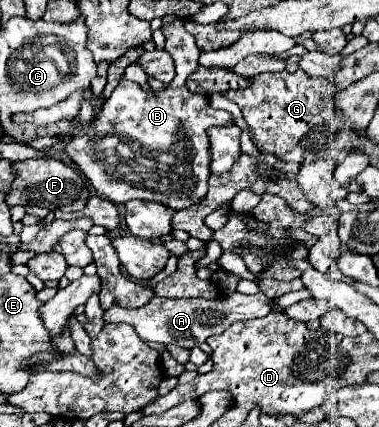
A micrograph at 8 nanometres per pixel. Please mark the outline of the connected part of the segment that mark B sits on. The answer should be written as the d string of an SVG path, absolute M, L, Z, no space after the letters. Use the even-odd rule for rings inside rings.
M173 20L161 30L165 34L165 50L174 60L175 80L165 90L149 94L141 90L139 84L123 78L95 120L95 136L127 136L143 144L143 148L91 148L91 136L89 146L85 144L87 136L73 136L75 140L69 144L71 148L63 148L63 152L73 164L79 166L97 194L113 204L125 204L139 198L169 204L169 208L181 210L201 200L207 190L207 180L211 176L207 130L211 126L233 124L233 118L229 112L213 110L207 96L187 90L185 80L197 70L201 52L182 21ZM77 138L83 138L83 146ZM179 142L183 142L183 146L175 148Z

